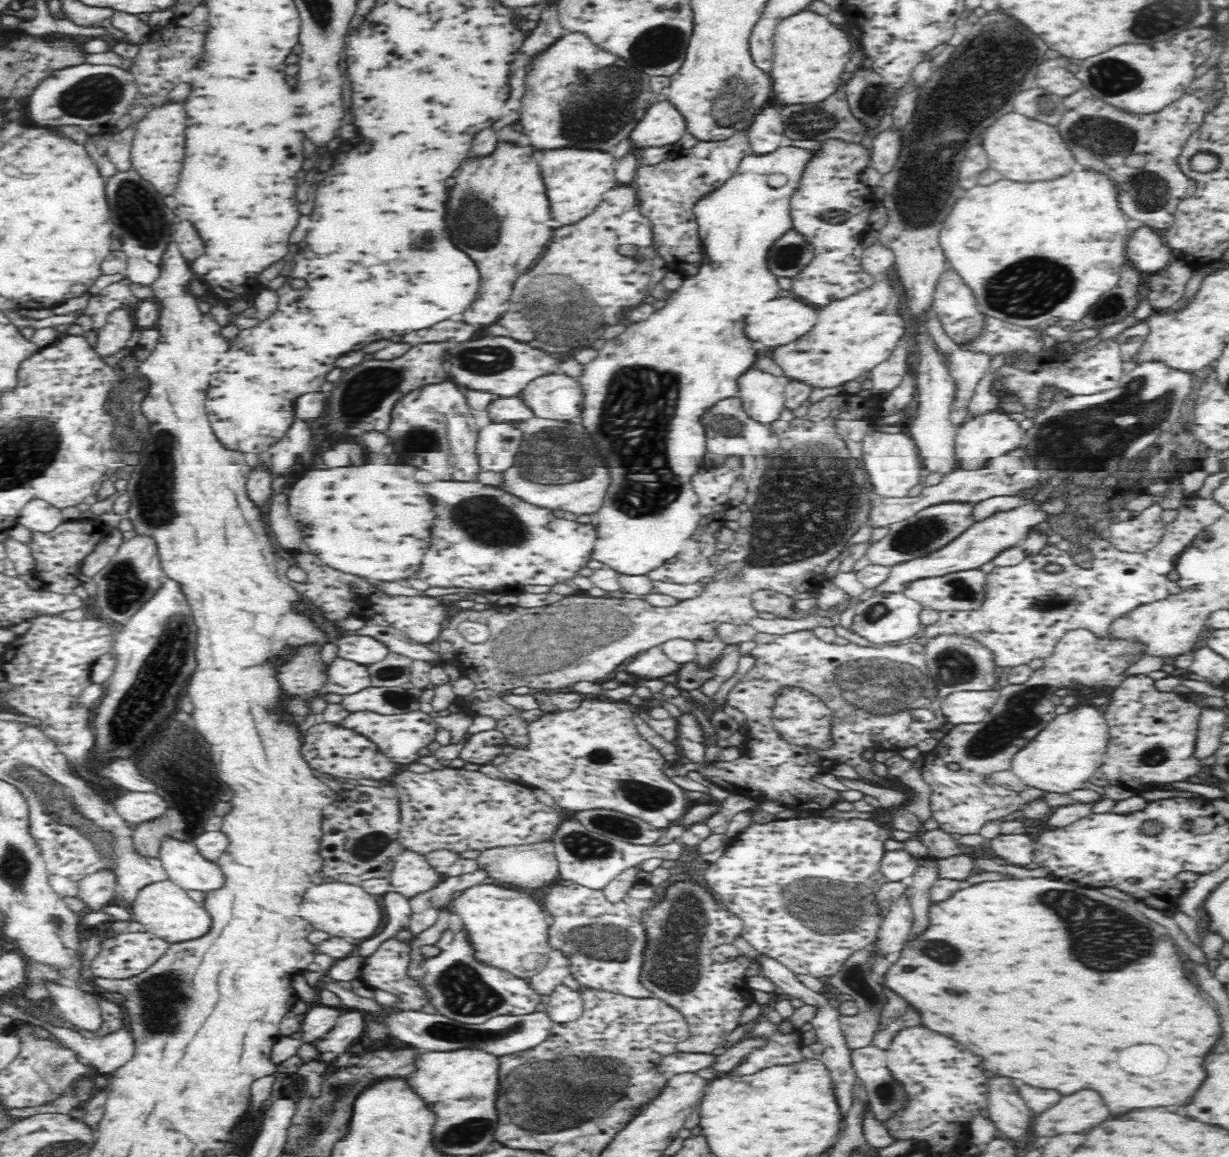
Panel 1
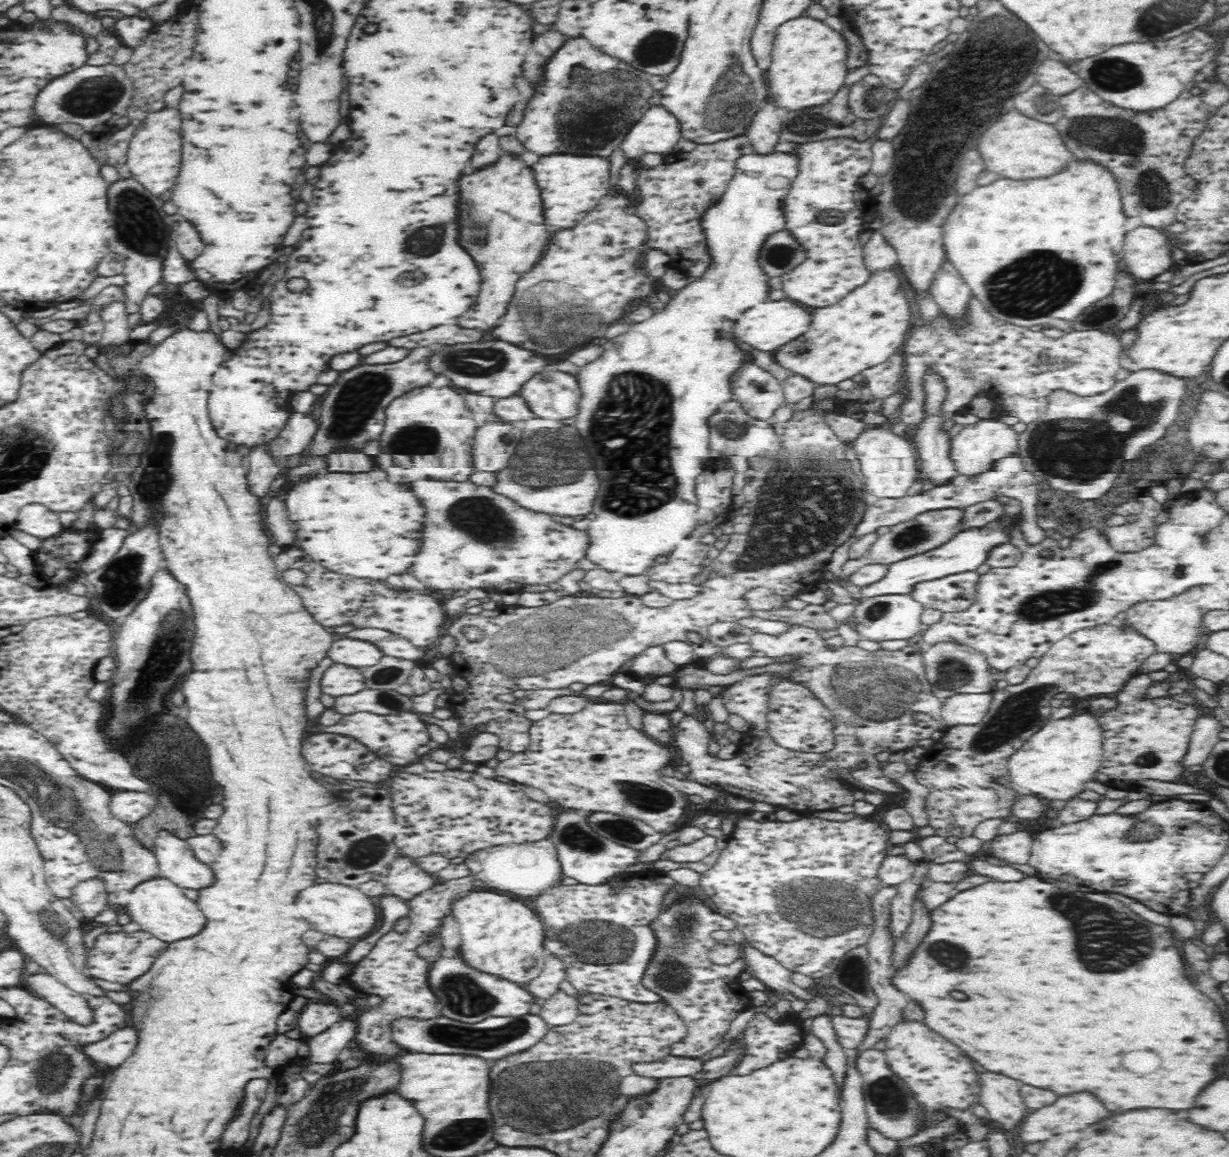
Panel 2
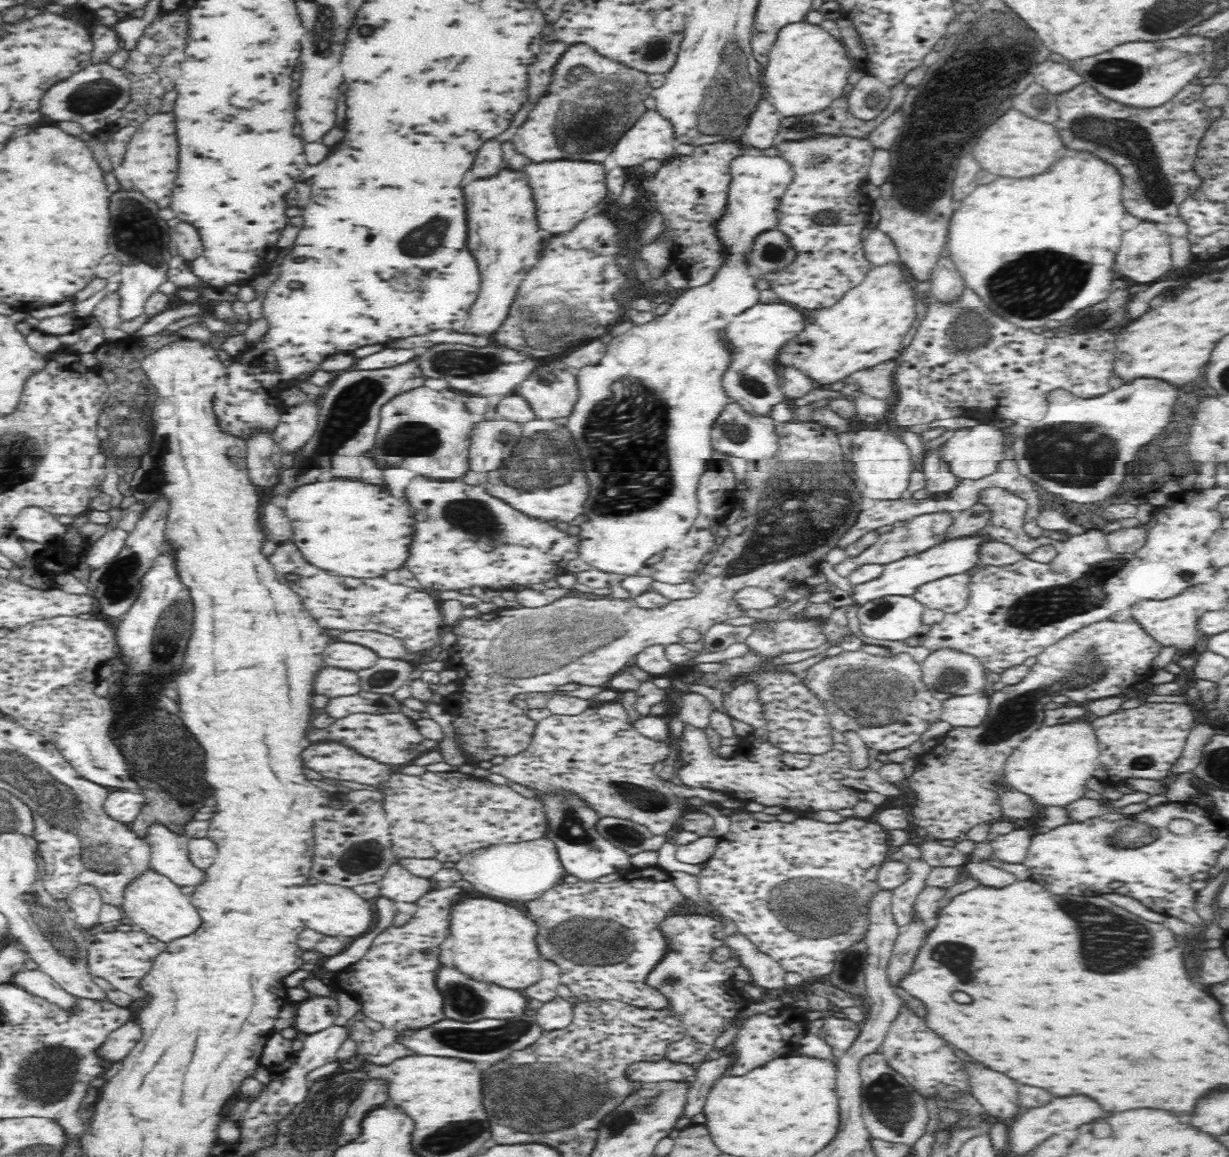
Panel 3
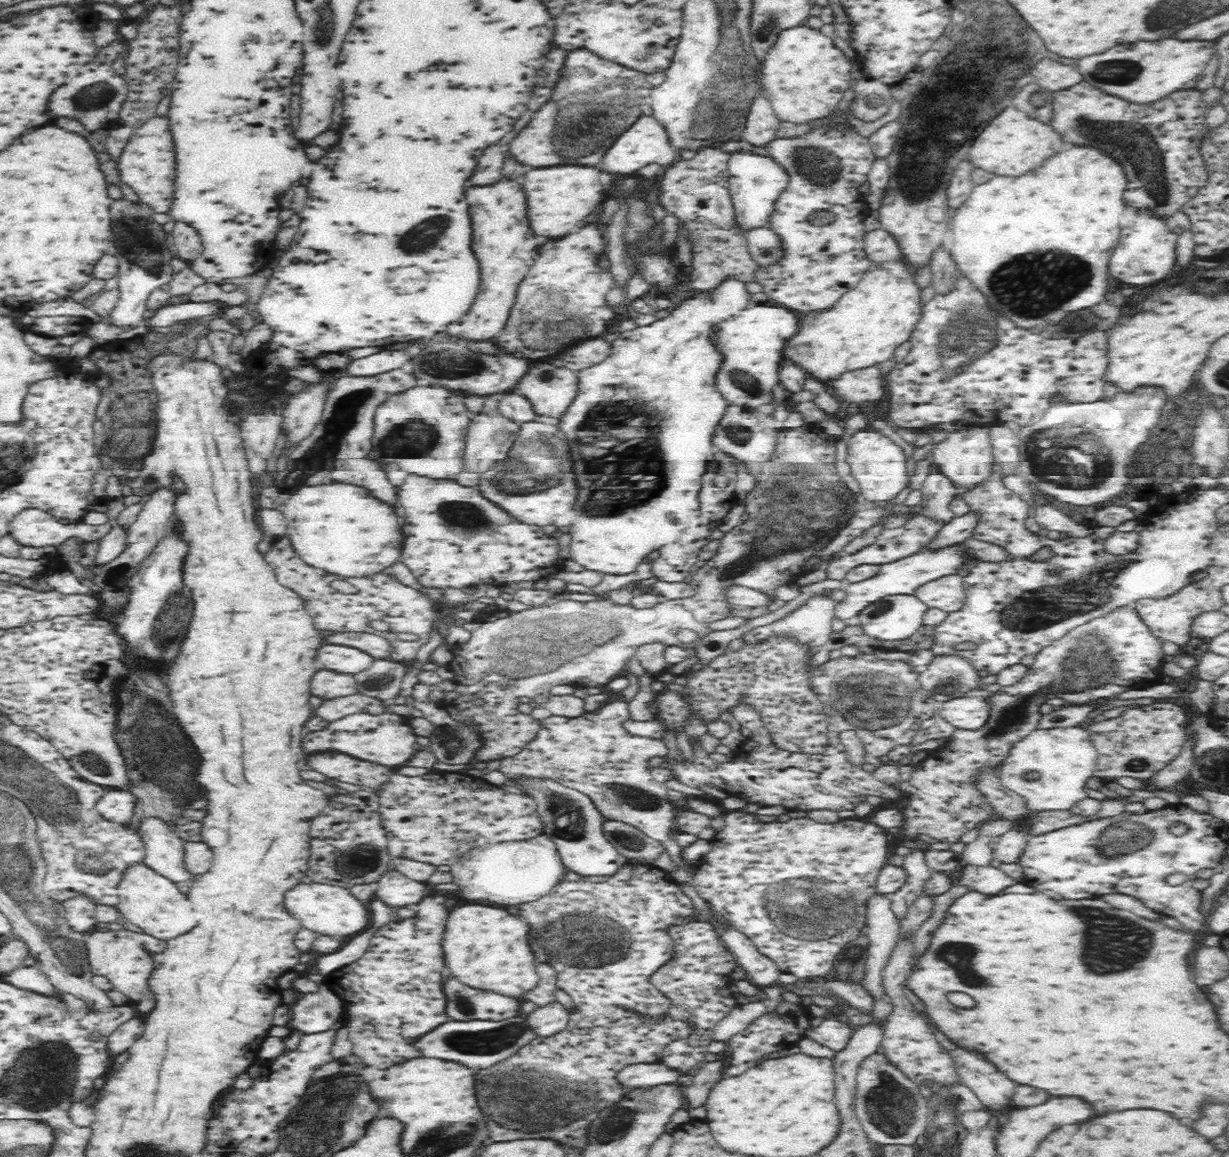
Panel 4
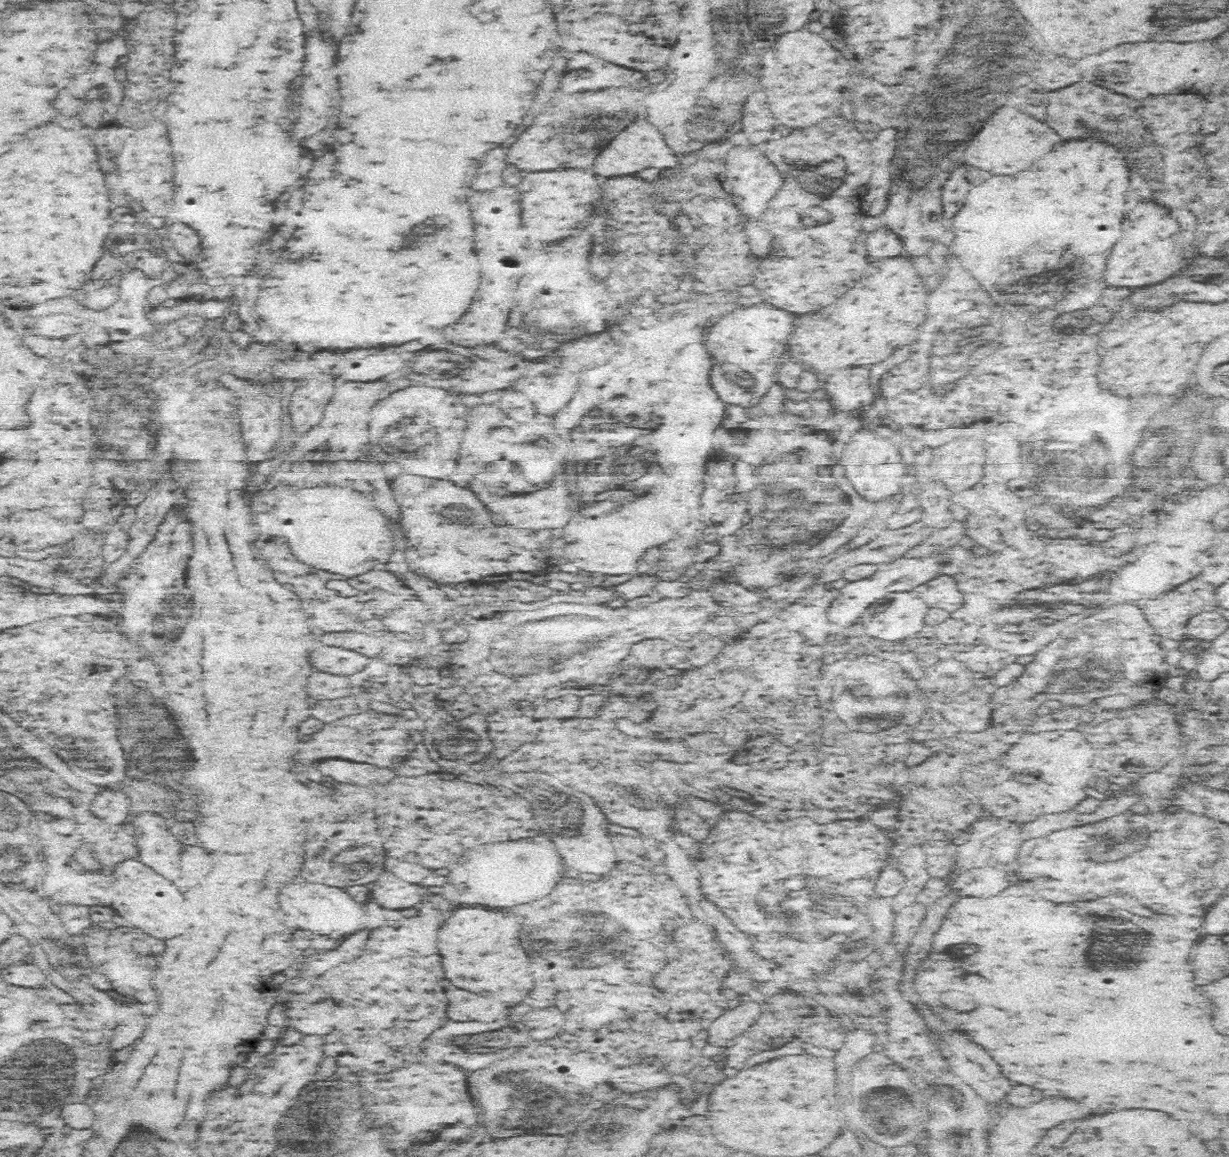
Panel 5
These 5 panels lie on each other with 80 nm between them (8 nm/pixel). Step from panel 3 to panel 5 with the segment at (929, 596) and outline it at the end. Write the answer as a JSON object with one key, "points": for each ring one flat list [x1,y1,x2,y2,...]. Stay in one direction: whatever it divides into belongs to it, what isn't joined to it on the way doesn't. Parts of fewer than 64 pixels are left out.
{"points":[[942,572,929,582,913,591,929,608,938,608,946,612,956,612,964,605,962,594,957,590,955,581,946,572]]}

